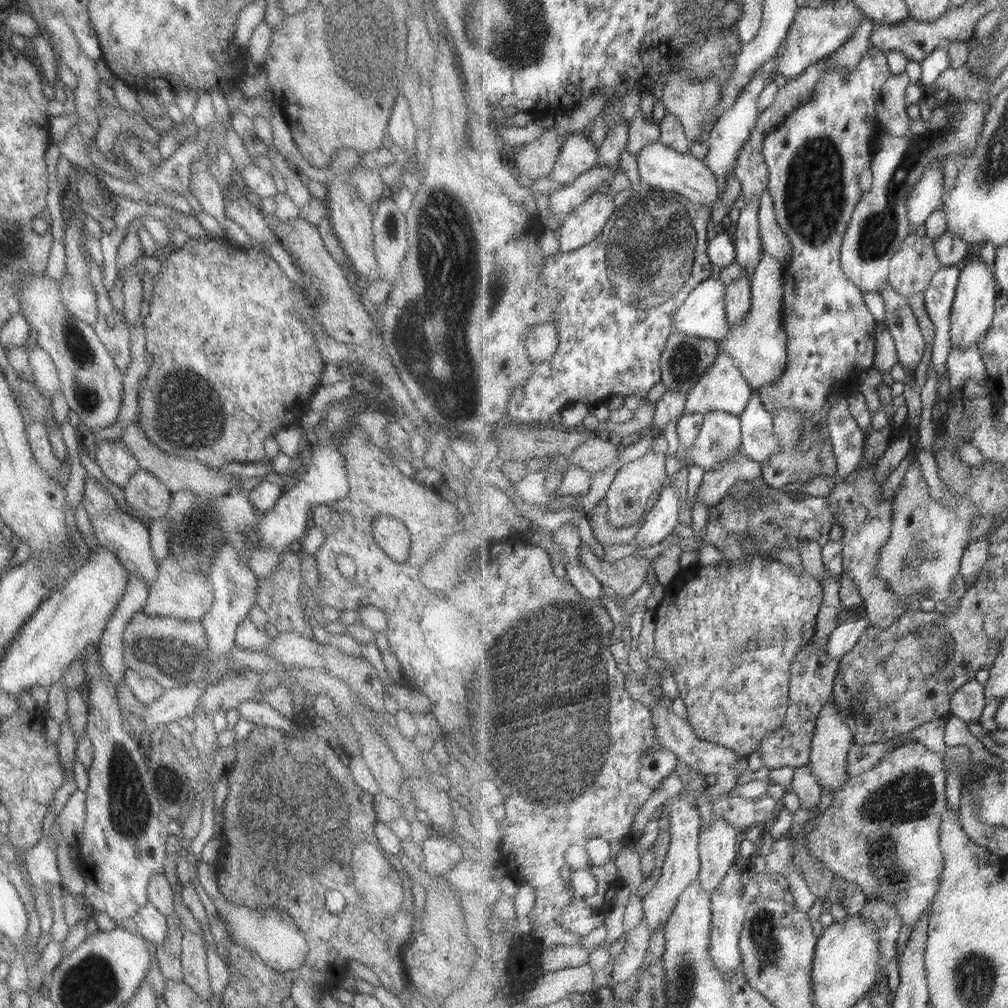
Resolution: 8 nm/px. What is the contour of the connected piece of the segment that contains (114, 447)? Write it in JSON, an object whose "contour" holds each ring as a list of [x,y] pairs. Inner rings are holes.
{"contour":[[[119,439],[97,442],[93,459],[103,476],[120,489],[138,469],[137,461]]]}

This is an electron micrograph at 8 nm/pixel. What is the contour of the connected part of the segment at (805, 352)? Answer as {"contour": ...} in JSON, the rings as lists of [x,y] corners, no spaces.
{"contour":[[[873,47],[869,52],[865,53],[865,56],[863,56],[863,59],[861,60],[861,64],[859,64],[855,70],[851,70],[851,72],[839,72],[839,70],[827,72],[827,74],[821,78],[819,86],[815,88],[813,98],[811,98],[809,102],[805,102],[803,106],[799,106],[795,112],[787,115],[787,120],[785,120],[783,124],[779,124],[779,128],[775,128],[767,136],[763,146],[762,153],[765,157],[770,174],[768,190],[774,199],[777,222],[790,238],[794,251],[792,258],[785,265],[787,277],[784,286],[784,315],[786,318],[785,330],[789,337],[789,344],[787,346],[787,351],[789,352],[788,363],[783,376],[775,384],[768,384],[767,386],[759,388],[759,390],[765,408],[768,411],[775,414],[777,410],[781,411],[783,409],[789,409],[797,411],[798,413],[803,413],[807,420],[806,427],[812,427],[815,423],[821,421],[821,418],[823,418],[823,416],[821,416],[823,404],[828,402],[830,396],[843,392],[843,390],[839,390],[838,388],[841,384],[844,385],[849,382],[849,378],[856,374],[861,374],[861,372],[873,369],[876,361],[878,339],[875,334],[878,320],[866,305],[866,297],[864,296],[862,289],[846,275],[846,272],[843,272],[841,255],[842,242],[846,235],[847,227],[849,227],[851,217],[854,216],[855,210],[865,194],[861,184],[859,184],[859,177],[863,171],[870,169],[870,166],[873,164],[874,146],[876,145],[876,142],[874,142],[875,135],[878,134],[879,128],[883,128],[879,123],[878,118],[878,100],[881,98],[883,86],[885,86],[887,80],[889,80],[892,75],[893,73],[889,67],[886,52],[877,47]]]}

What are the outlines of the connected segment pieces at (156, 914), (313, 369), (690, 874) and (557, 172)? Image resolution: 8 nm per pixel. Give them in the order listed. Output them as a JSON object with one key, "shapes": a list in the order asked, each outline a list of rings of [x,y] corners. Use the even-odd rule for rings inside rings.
{"shapes":[[[[149,901],[138,908],[129,920],[135,924],[138,935],[155,947],[166,939],[168,931],[166,918]]],[[[204,234],[199,238],[189,239],[177,249],[169,250],[167,259],[161,259],[158,273],[152,276],[152,287],[147,316],[141,319],[144,328],[144,348],[151,355],[152,362],[146,374],[139,379],[137,388],[136,423],[140,431],[143,431],[148,441],[162,453],[185,460],[193,459],[213,470],[228,462],[246,465],[258,461],[263,454],[263,439],[273,437],[282,428],[300,426],[300,416],[309,409],[310,396],[319,385],[319,374],[325,366],[317,350],[314,334],[304,325],[298,313],[298,302],[304,296],[301,281],[289,281],[269,254],[255,251],[248,243],[244,246],[234,246],[226,238],[211,238]]],[[[682,793],[665,804],[669,809],[670,844],[660,870],[660,877],[650,892],[641,898],[643,917],[646,918],[646,923],[653,933],[671,918],[672,910],[677,906],[677,901],[681,898],[684,890],[700,878],[699,833],[701,833],[702,820],[700,809],[697,807],[697,794],[689,795],[685,800],[681,800],[681,796],[683,796]]],[[[583,133],[569,134],[561,155],[546,180],[558,188],[571,184],[582,174],[599,166],[599,159],[599,147],[589,137]]]]}

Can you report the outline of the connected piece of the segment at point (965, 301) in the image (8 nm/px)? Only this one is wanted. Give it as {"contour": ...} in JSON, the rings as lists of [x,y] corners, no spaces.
{"contour":[[[975,258],[961,268],[951,313],[952,350],[971,348],[973,344],[979,344],[979,340],[990,331],[1000,292],[1001,287],[996,281],[994,270],[983,259]]]}

